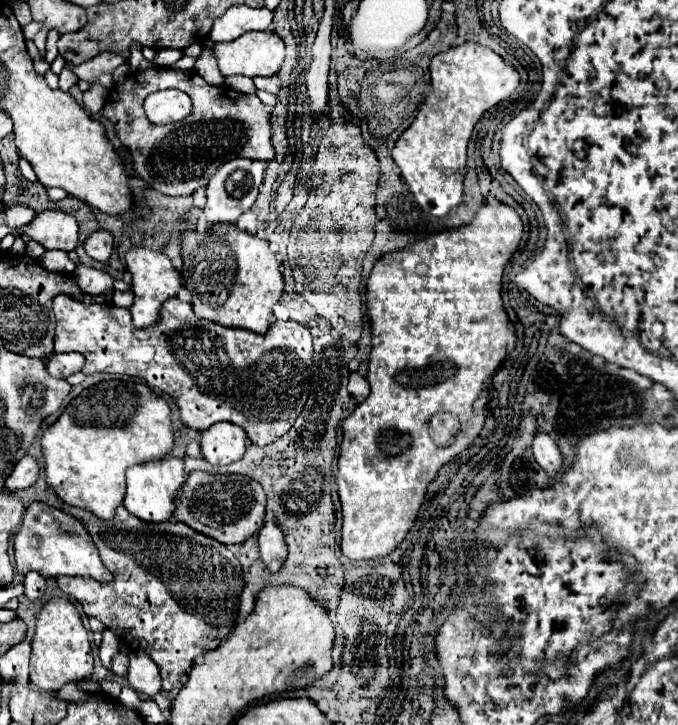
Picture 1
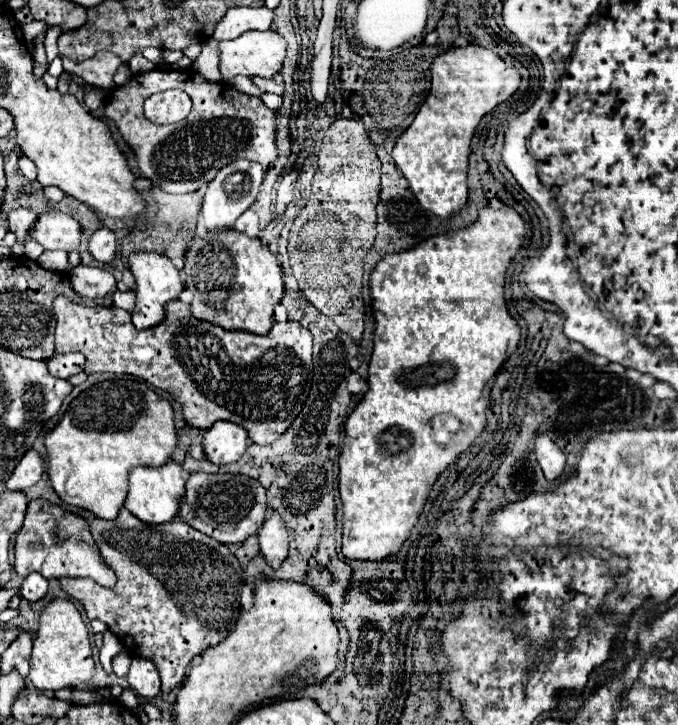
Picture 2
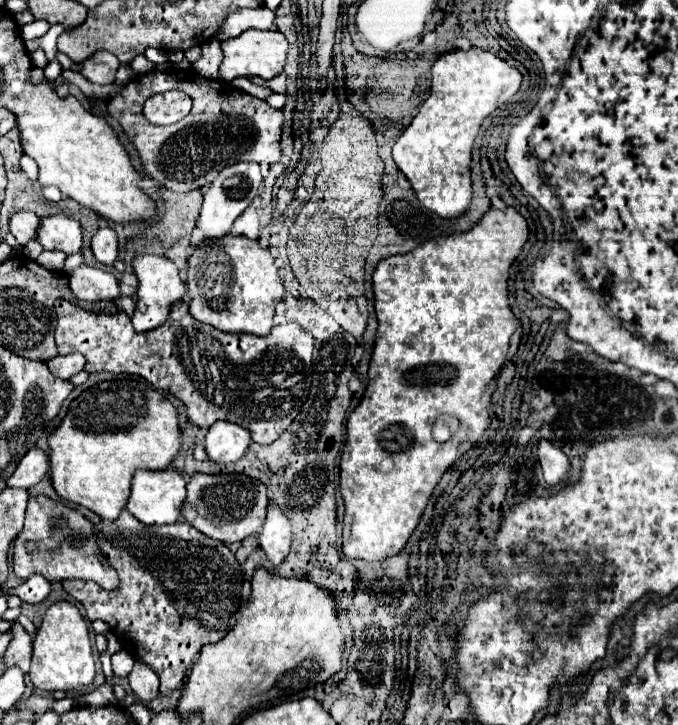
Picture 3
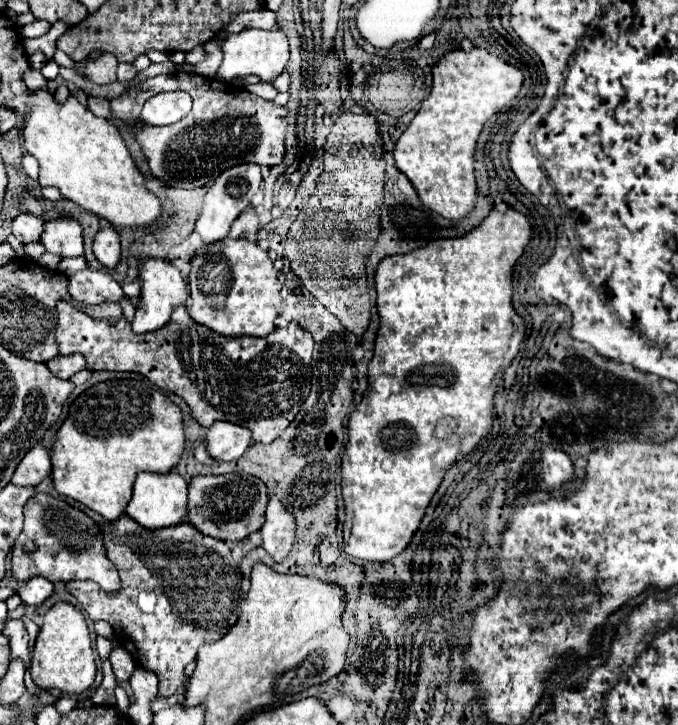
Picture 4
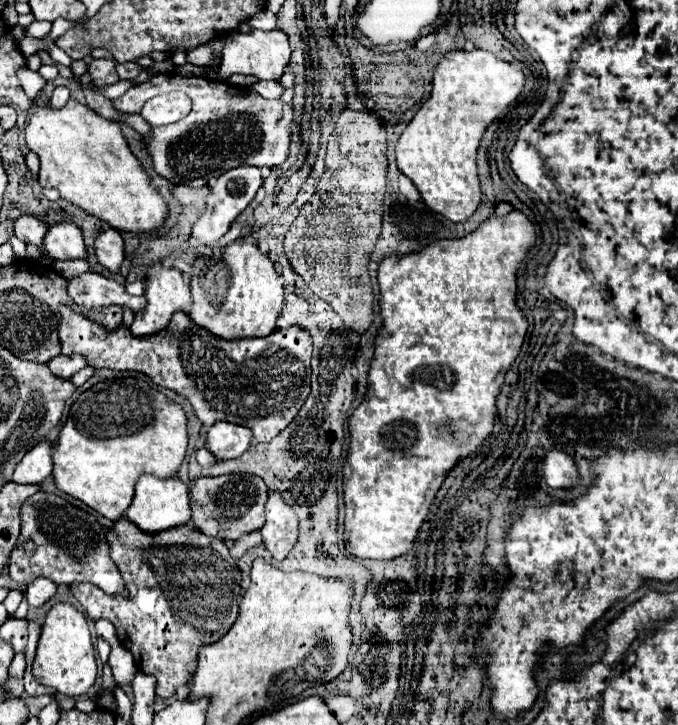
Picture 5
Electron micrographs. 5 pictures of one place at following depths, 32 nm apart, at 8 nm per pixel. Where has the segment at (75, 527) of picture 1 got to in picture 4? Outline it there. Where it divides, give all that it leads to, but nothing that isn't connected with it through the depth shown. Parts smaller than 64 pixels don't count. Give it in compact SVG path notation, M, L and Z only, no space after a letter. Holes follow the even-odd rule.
M34 494L24 506L24 528L12 550L12 578L28 582L32 576L44 576L50 582L92 580L104 592L120 590L116 566L108 560L102 542L102 530L82 510L52 494Z

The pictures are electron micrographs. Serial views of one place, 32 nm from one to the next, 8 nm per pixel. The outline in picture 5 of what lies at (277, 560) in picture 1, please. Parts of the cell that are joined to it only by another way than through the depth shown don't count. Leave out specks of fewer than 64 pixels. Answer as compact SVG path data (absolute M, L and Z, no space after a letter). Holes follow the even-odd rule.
M270 492L266 502L266 524L262 540L276 560L284 560L298 540L298 516L284 504L280 492Z

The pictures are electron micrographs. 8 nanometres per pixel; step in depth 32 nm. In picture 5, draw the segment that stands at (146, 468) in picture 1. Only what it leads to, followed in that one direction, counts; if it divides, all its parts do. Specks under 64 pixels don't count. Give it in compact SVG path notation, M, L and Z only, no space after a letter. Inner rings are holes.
M150 474L140 476L136 484L134 500L126 512L126 520L130 520L142 532L148 532L148 534L156 534L156 532L164 532L164 530L188 524L192 520L192 510L190 510L190 496L188 496L186 484L178 476L168 480L160 480Z

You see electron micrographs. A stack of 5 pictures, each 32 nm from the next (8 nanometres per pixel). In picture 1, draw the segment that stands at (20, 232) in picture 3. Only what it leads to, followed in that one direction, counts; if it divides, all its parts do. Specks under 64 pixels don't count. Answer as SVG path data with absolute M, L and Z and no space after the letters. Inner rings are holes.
M12 206L6 210L6 224L10 228L24 228L24 224L30 224L34 220L36 212L26 206Z

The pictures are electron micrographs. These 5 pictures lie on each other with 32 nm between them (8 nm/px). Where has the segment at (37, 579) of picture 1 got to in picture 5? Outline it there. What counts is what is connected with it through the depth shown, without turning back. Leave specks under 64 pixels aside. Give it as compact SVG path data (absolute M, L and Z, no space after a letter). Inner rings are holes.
M38 578L32 584L28 584L24 592L30 606L44 606L56 594L56 584L48 578Z

